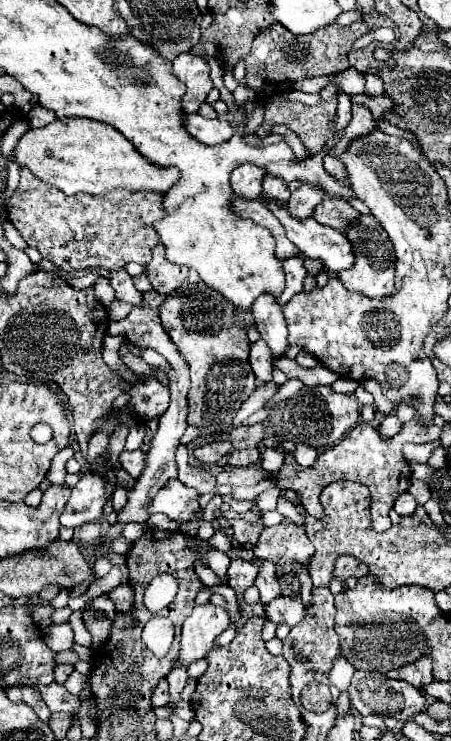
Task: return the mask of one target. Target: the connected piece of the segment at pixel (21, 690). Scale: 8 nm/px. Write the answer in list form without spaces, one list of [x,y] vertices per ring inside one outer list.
[[[11,686],[11,688],[7,688],[5,692],[7,692],[9,700],[29,704],[29,706],[37,712],[37,716],[39,716],[43,722],[49,720],[51,712],[47,710],[47,706],[43,706],[43,698],[39,698],[39,692],[37,692],[35,688],[27,688],[27,686]]]

